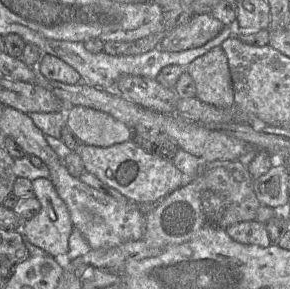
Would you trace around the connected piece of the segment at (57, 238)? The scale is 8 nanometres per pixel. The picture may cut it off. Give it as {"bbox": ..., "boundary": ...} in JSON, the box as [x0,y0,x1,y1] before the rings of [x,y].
{"bbox":[21,178,74,257],"boundary":[[[49,178],[33,180],[32,187],[41,209],[36,216],[22,222],[21,234],[48,255],[57,257],[67,254],[74,226],[65,202]]]}

